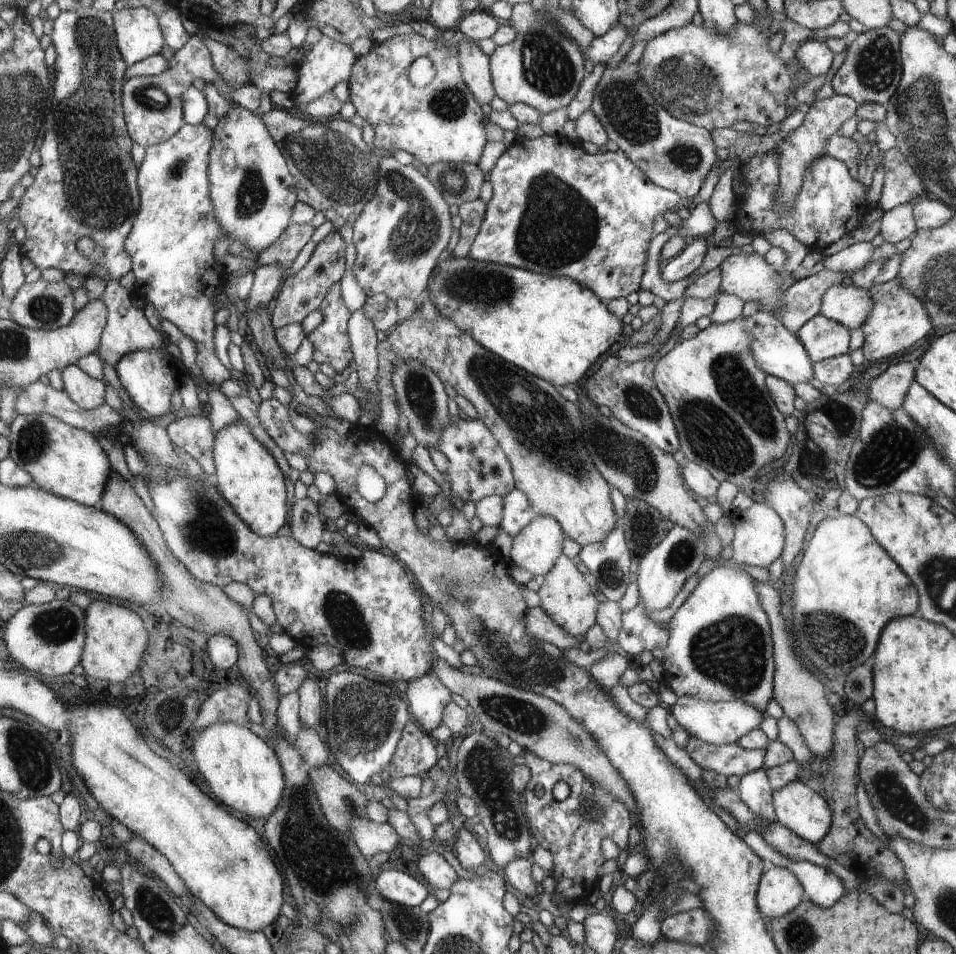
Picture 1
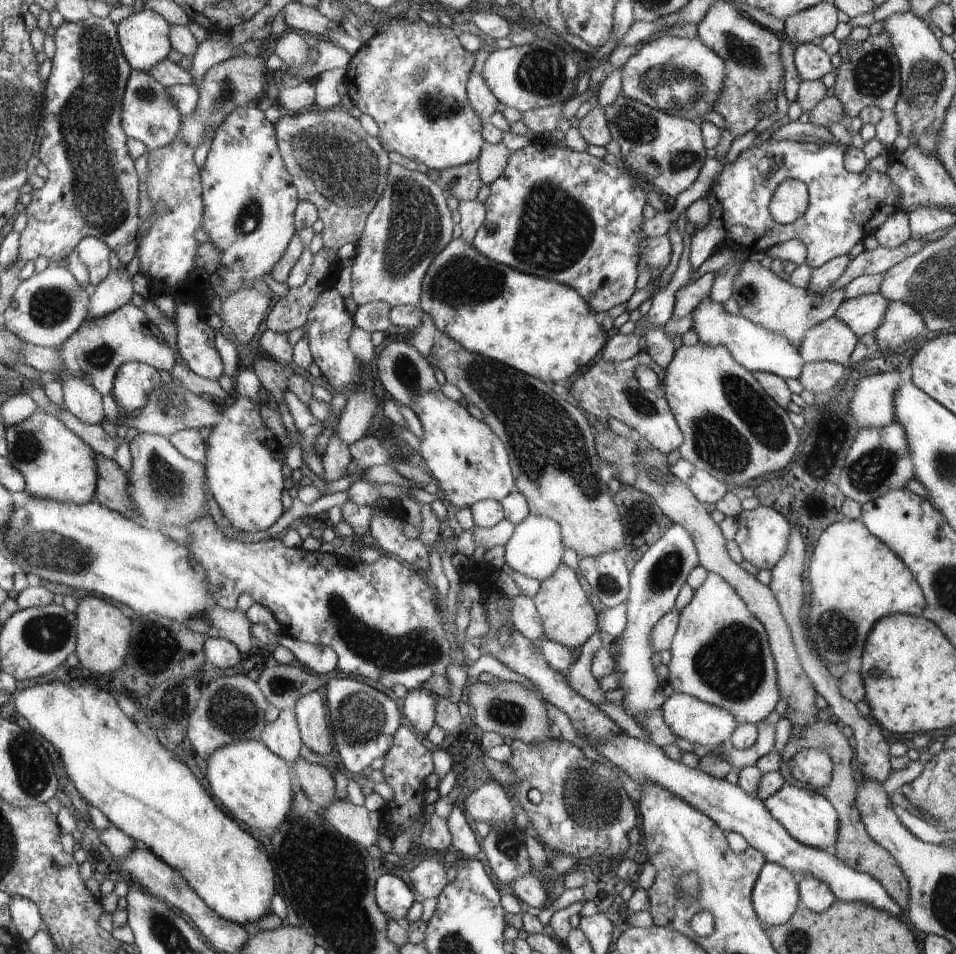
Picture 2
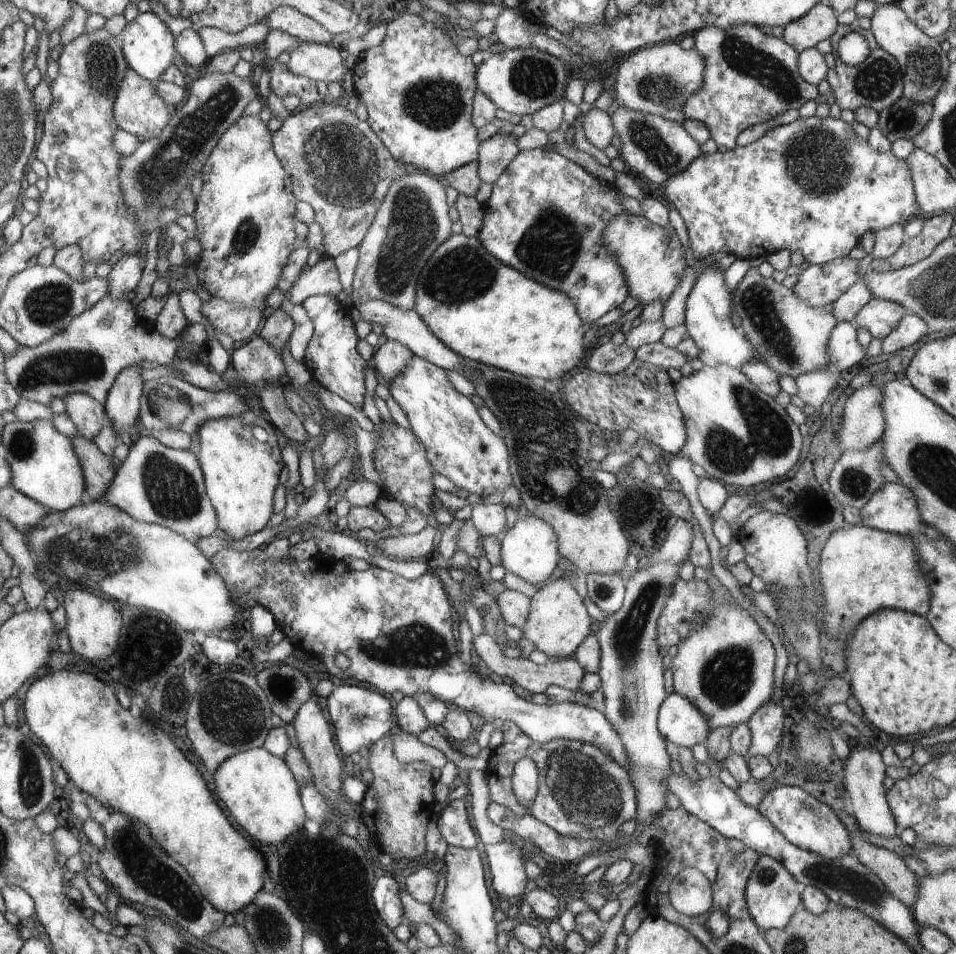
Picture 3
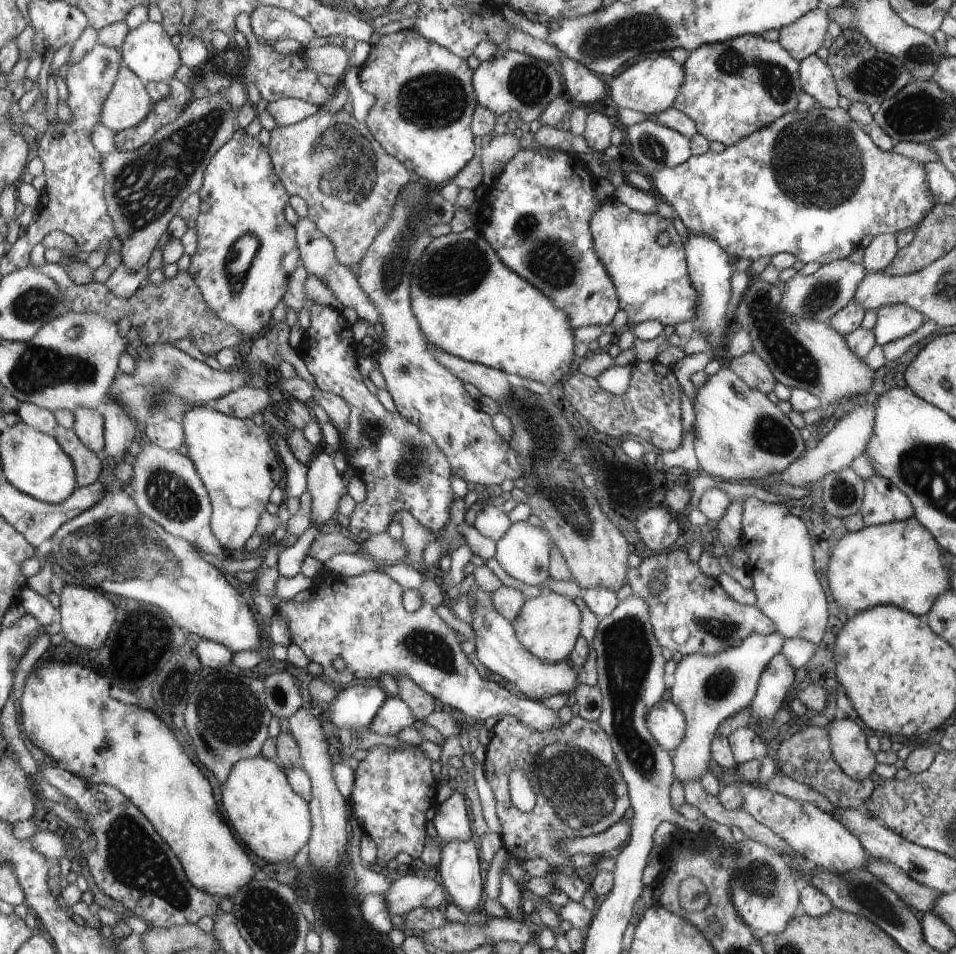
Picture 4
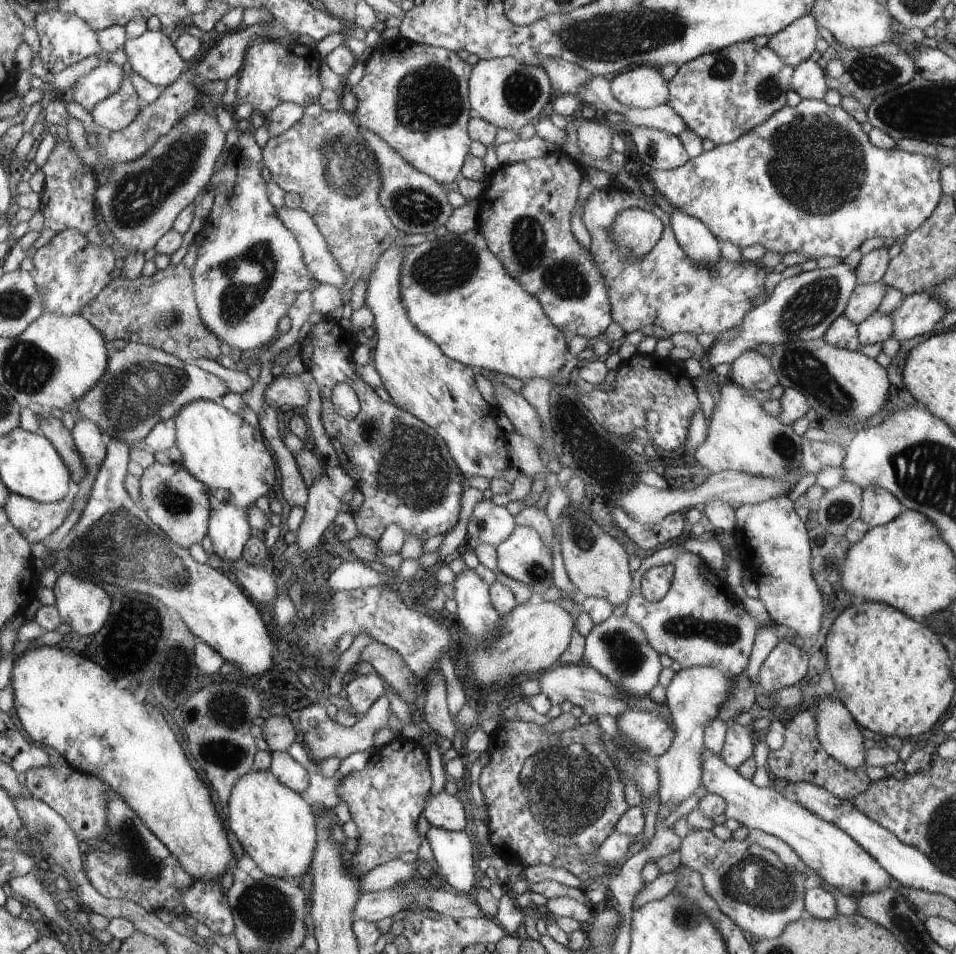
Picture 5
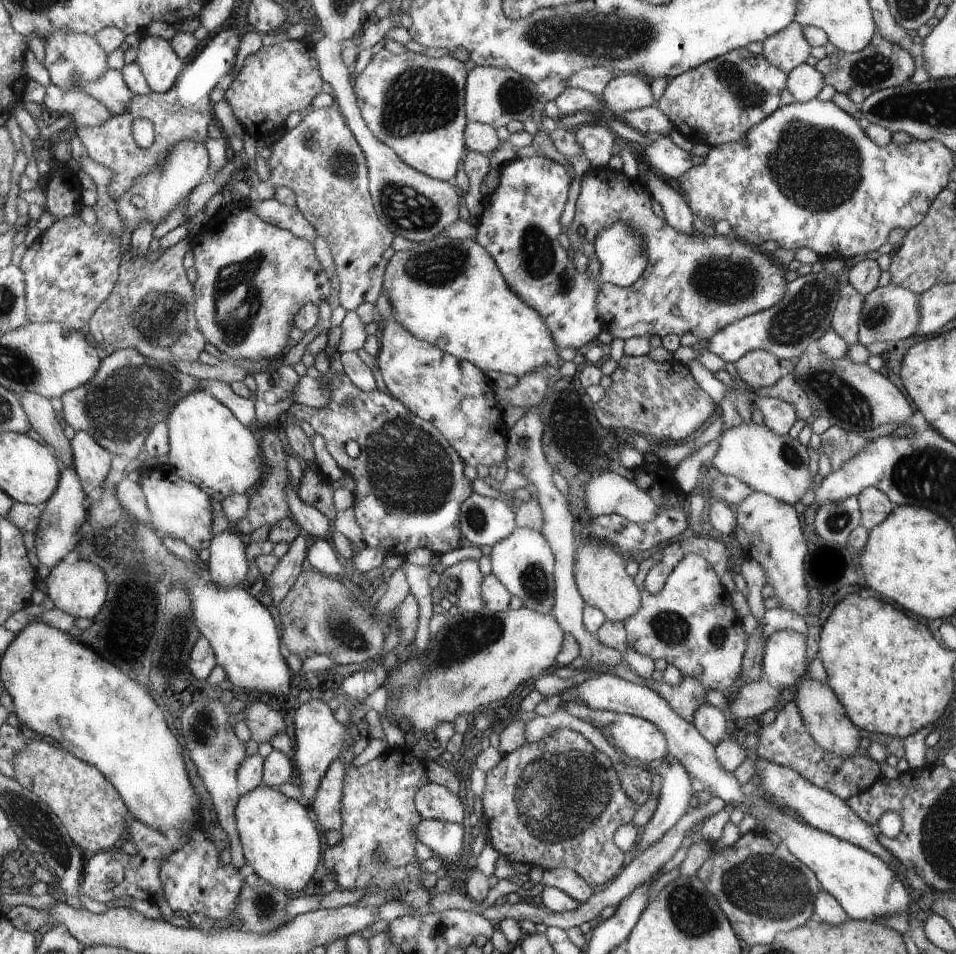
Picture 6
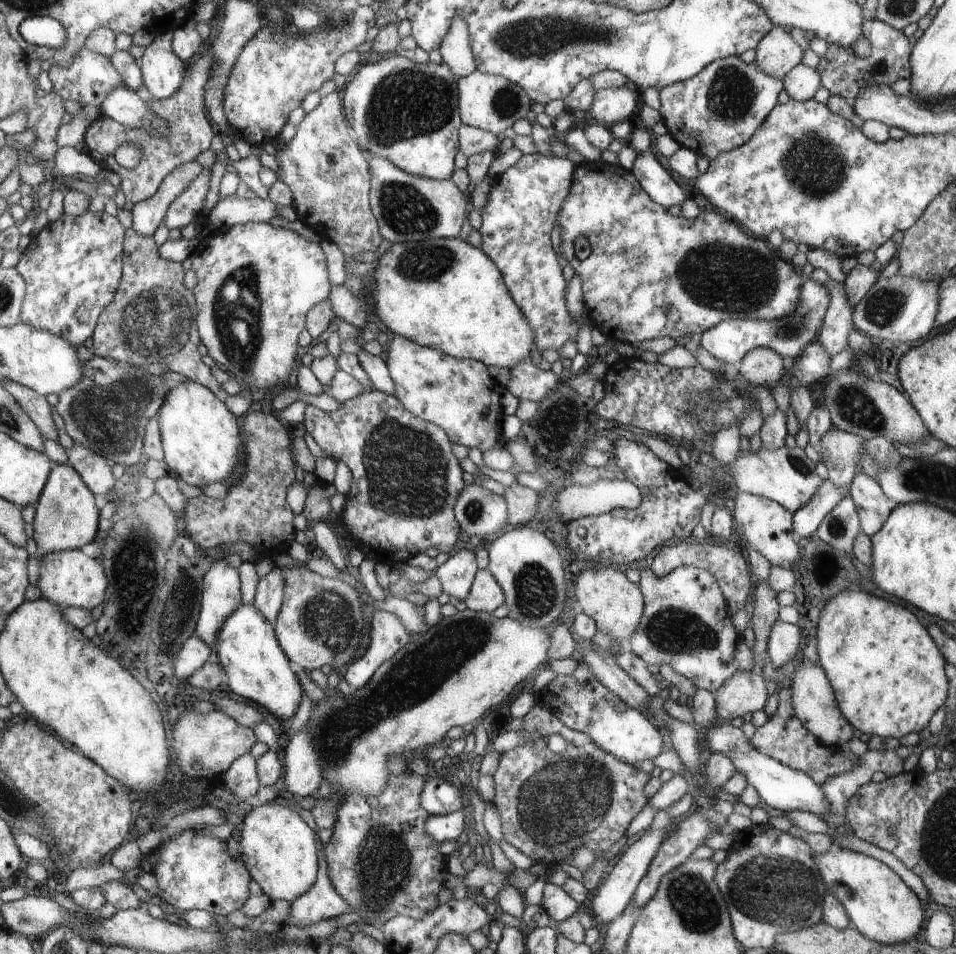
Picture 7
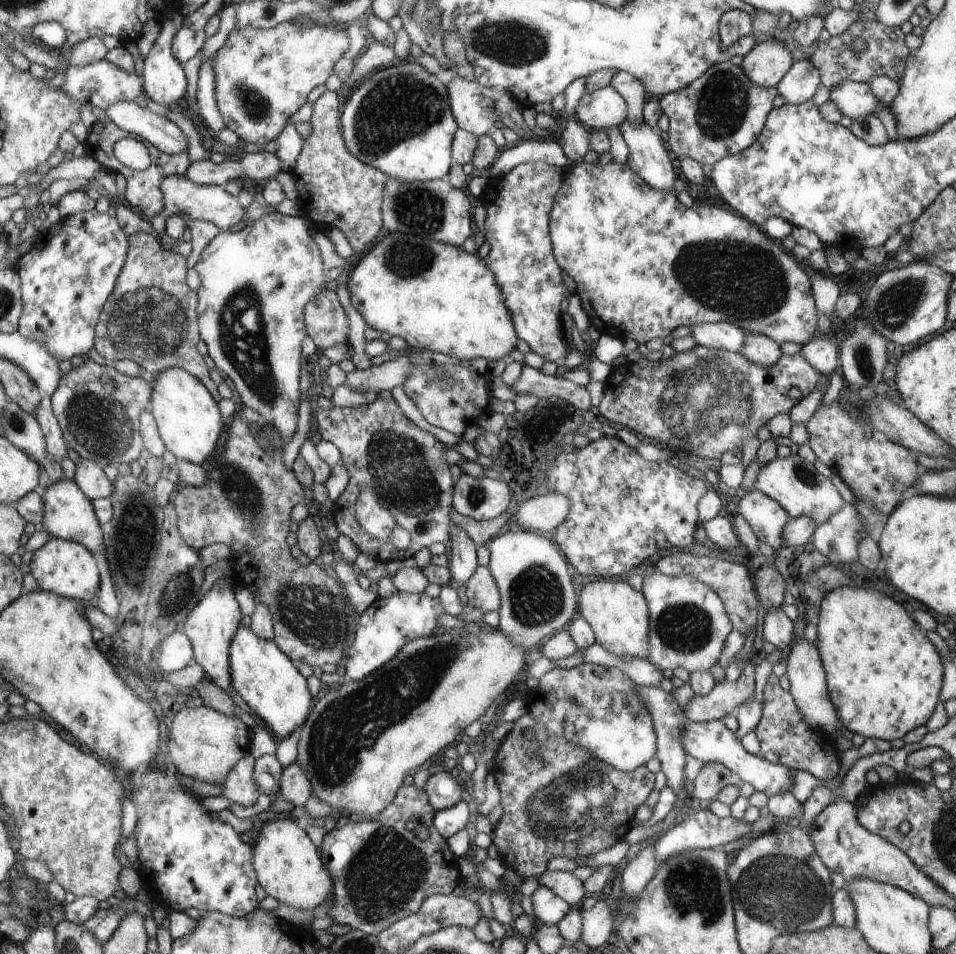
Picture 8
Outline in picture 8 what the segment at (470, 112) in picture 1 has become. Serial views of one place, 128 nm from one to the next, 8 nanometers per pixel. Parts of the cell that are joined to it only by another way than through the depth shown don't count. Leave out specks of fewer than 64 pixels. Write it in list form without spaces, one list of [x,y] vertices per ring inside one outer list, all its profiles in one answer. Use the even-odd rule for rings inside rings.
[[[413,59],[370,75],[343,101],[341,128],[345,144],[358,160],[401,181],[446,177],[450,144],[459,128],[449,104],[448,86]]]

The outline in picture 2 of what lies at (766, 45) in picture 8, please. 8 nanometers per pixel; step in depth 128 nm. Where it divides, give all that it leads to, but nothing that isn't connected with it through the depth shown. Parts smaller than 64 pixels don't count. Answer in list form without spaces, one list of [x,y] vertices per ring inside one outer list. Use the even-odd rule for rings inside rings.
[[[831,1],[806,8],[806,11],[786,18],[785,30],[781,35],[792,45],[798,46],[828,34],[836,34],[840,26],[838,12],[839,9]]]

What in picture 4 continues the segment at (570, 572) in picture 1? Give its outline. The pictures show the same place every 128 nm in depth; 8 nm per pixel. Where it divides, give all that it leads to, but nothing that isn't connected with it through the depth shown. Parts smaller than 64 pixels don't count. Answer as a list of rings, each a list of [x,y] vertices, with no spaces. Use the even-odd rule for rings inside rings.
[[[546,590],[527,600],[517,612],[516,618],[511,620],[518,642],[530,654],[547,663],[567,662],[580,636],[580,610],[565,597]]]

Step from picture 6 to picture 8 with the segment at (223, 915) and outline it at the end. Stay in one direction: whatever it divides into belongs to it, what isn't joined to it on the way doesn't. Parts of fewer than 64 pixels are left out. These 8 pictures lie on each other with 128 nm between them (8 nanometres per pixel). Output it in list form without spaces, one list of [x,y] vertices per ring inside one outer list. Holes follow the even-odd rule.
[[[167,762],[151,765],[146,772],[134,772],[128,776],[131,788],[131,800],[138,808],[138,821],[133,834],[138,850],[138,871],[141,873],[141,888],[152,902],[166,911],[185,910],[218,911],[226,915],[243,917],[257,909],[256,872],[252,866],[252,848],[240,840],[240,834],[226,822],[214,820],[210,811],[204,810],[202,804],[188,786],[182,786],[182,776]]]

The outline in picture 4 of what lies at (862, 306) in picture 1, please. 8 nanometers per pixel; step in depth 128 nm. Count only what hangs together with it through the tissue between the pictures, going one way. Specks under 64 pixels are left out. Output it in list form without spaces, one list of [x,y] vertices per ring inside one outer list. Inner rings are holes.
[[[891,304],[877,308],[877,323],[873,328],[876,344],[884,346],[918,330],[925,316],[907,304]]]

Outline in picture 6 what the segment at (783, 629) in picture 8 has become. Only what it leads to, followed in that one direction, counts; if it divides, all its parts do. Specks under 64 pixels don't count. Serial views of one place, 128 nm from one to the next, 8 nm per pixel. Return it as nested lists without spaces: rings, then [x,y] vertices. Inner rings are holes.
[[[780,630],[765,643],[762,674],[775,688],[792,688],[806,671],[808,648],[805,636],[794,630]]]

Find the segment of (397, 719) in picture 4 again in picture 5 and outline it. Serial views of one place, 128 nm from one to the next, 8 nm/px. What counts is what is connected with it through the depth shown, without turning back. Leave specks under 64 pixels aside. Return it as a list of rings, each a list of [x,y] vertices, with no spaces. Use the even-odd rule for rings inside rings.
[[[381,696],[369,708],[368,712],[359,717],[356,724],[346,727],[328,716],[325,705],[320,703],[307,705],[300,710],[300,730],[302,730],[303,746],[316,764],[332,757],[342,761],[354,752],[364,751],[373,746],[374,733],[382,728],[388,728],[388,720],[390,720],[391,714],[390,701],[388,701],[387,696]]]

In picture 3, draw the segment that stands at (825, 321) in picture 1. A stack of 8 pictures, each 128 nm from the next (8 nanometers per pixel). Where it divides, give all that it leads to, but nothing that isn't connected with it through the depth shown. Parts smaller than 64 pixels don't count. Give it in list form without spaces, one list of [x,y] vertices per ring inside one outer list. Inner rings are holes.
[[[837,322],[837,327],[829,339],[829,358],[833,368],[840,372],[848,371],[852,366],[866,364],[867,355],[860,346],[857,325],[853,322]]]

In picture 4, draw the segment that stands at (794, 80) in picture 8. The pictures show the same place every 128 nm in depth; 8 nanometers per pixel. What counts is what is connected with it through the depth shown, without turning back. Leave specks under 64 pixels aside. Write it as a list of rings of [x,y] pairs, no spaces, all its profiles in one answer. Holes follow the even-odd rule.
[[[807,56],[800,62],[801,90],[815,98],[822,107],[838,107],[840,93],[837,91],[833,71],[818,56]]]

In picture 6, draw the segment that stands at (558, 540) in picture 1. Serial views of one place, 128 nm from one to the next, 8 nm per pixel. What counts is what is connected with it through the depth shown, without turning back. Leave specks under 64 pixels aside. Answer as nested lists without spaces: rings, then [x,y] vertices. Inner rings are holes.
[[[516,527],[512,534],[491,546],[491,573],[522,600],[523,607],[540,614],[551,614],[556,602],[556,554],[542,532]]]

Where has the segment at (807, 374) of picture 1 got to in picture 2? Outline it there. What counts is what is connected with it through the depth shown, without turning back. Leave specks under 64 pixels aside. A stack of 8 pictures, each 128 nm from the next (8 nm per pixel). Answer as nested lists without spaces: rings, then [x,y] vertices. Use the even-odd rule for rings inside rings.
[[[704,298],[691,313],[694,318],[693,329],[698,334],[700,344],[709,346],[726,346],[733,353],[734,360],[742,364],[752,373],[768,372],[786,379],[797,379],[805,370],[805,360],[801,356],[798,344],[788,340],[786,336],[778,336],[778,332],[770,332],[760,324],[754,324],[748,317],[733,315],[725,310],[723,304],[718,304],[710,298]]]

